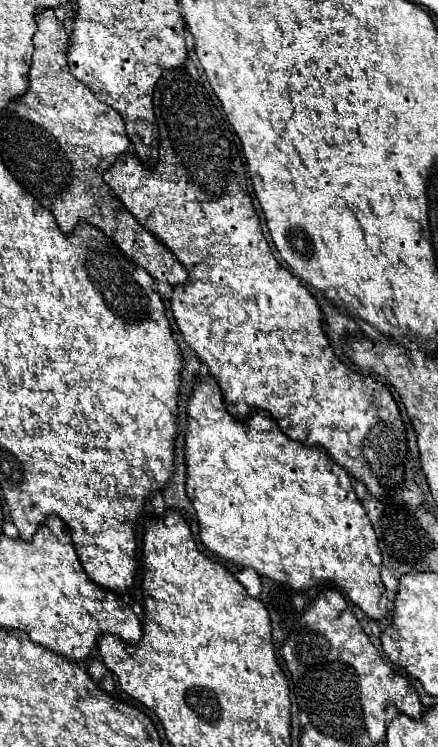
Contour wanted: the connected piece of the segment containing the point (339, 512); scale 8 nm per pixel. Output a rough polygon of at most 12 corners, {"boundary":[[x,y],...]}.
{"boundary":[[188,402],[186,492],[216,556],[388,616],[346,470],[270,412]]}

